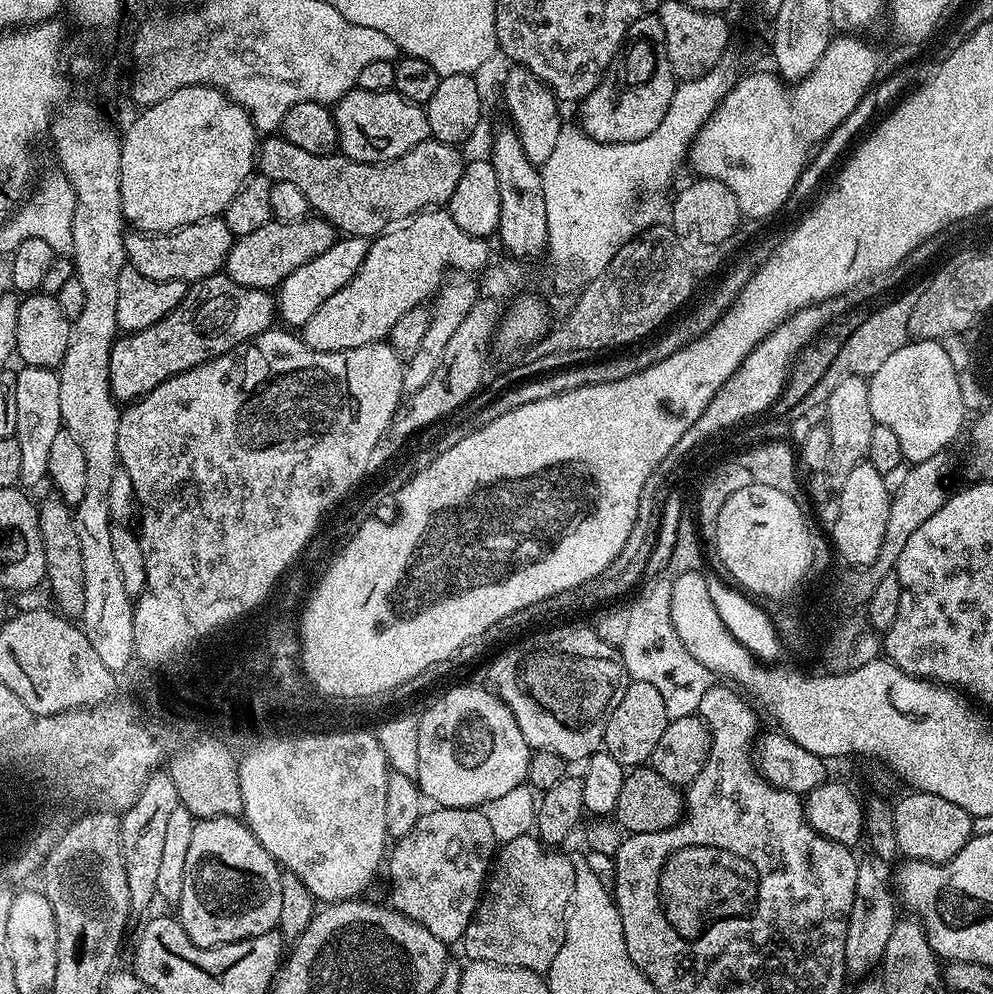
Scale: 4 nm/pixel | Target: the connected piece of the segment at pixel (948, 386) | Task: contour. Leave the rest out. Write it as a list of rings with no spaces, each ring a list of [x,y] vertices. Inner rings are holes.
[[[913,339],[902,346],[902,350],[894,350],[876,373],[868,380],[870,390],[870,414],[877,424],[887,426],[898,434],[898,443],[902,445],[902,454],[909,465],[926,462],[926,458],[934,458],[934,454],[944,452],[947,444],[956,440],[960,427],[964,424],[966,410],[962,406],[962,394],[958,390],[957,361],[942,348],[938,340]]]

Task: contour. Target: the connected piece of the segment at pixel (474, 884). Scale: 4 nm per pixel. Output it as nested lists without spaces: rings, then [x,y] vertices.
[[[433,807],[425,811],[404,837],[391,845],[386,872],[392,879],[391,907],[426,926],[434,938],[449,946],[463,941],[486,887],[498,841],[480,808]]]

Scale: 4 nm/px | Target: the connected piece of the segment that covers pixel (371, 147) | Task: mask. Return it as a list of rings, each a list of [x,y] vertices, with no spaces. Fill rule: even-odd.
[[[360,87],[352,88],[334,105],[336,129],[340,139],[338,148],[349,160],[367,164],[384,164],[387,160],[397,160],[406,150],[418,146],[418,142],[429,139],[428,113],[421,105],[402,98],[394,90],[375,92]]]

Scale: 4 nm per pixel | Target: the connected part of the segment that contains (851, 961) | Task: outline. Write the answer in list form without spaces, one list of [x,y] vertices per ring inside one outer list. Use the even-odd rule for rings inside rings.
[[[861,863],[858,867],[858,878],[854,882],[854,906],[850,906],[850,918],[846,926],[846,962],[845,969],[856,976],[868,972],[879,965],[884,958],[886,942],[898,919],[898,900],[893,889],[876,873],[875,863]]]

